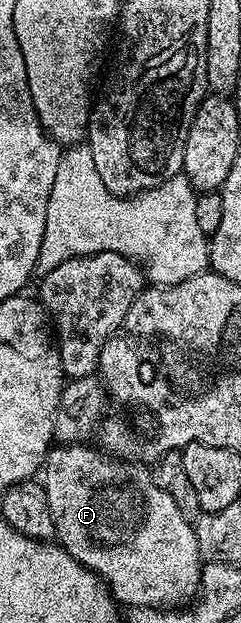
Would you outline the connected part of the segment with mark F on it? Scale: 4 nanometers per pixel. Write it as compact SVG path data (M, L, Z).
M60 443L49 449L47 457L44 458L42 466L42 484L46 491L46 499L50 502L50 515L54 519L56 528L55 540L64 546L64 550L78 563L85 565L87 569L93 569L100 576L101 581L107 585L117 602L125 606L135 607L137 605L155 605L157 607L172 607L177 603L188 603L200 592L200 570L202 568L202 554L198 547L198 539L193 522L186 520L182 511L178 511L178 503L154 483L151 468L147 464L137 463L132 459L117 459L112 455L99 453L96 449L87 449L84 443Z

